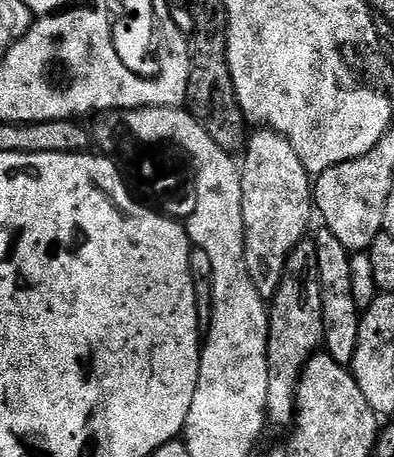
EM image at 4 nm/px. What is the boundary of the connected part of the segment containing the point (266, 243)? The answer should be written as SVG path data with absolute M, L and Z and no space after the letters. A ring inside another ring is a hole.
M258 128L249 135L244 147L246 159L241 159L242 191L244 192L244 228L246 229L246 267L256 292L264 300L273 299L286 267L286 257L298 242L307 237L306 225L312 214L312 175L300 164L296 148L283 134L269 128Z

